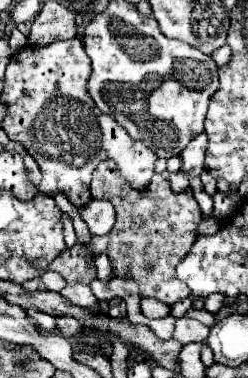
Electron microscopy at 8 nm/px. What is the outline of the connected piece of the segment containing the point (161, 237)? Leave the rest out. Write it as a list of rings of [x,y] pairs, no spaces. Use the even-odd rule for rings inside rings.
[[[107,159],[97,165],[97,169],[93,171],[91,193],[93,197],[107,199],[115,205],[115,227],[103,237],[93,237],[91,247],[83,247],[81,243],[77,243],[73,249],[61,251],[43,271],[57,271],[67,283],[89,285],[95,279],[93,259],[97,253],[105,251],[119,277],[131,271],[133,279],[139,283],[143,297],[155,297],[167,305],[187,299],[191,293],[187,285],[175,275],[175,267],[179,259],[183,259],[183,255],[187,255],[187,251],[191,249],[197,237],[195,229],[201,223],[201,209],[191,189],[183,193],[173,193],[169,189],[169,181],[165,181],[161,175],[153,177],[151,189],[147,193],[137,193],[135,189],[123,183],[127,181],[117,173],[115,163]]]

